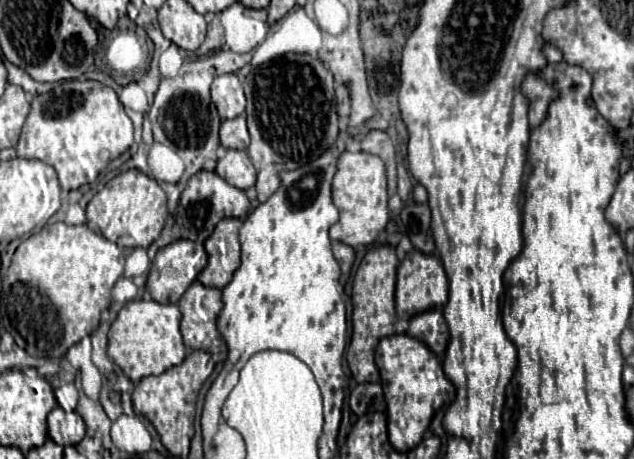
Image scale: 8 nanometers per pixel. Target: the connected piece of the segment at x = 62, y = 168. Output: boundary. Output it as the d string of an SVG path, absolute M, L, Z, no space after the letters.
M63 81L53 91L37 95L31 103L31 113L23 125L17 157L19 159L39 159L51 165L57 175L63 191L79 189L85 183L93 183L97 175L109 165L111 159L125 153L133 145L133 123L127 117L123 105L117 99L117 93L111 87L105 87L99 81Z

